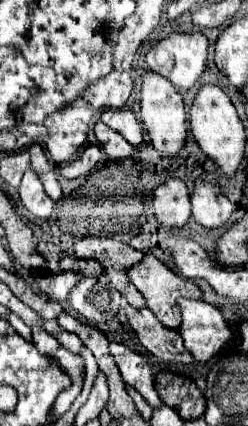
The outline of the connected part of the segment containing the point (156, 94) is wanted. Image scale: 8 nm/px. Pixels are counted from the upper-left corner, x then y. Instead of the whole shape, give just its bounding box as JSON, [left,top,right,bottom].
[141,70,187,156]

